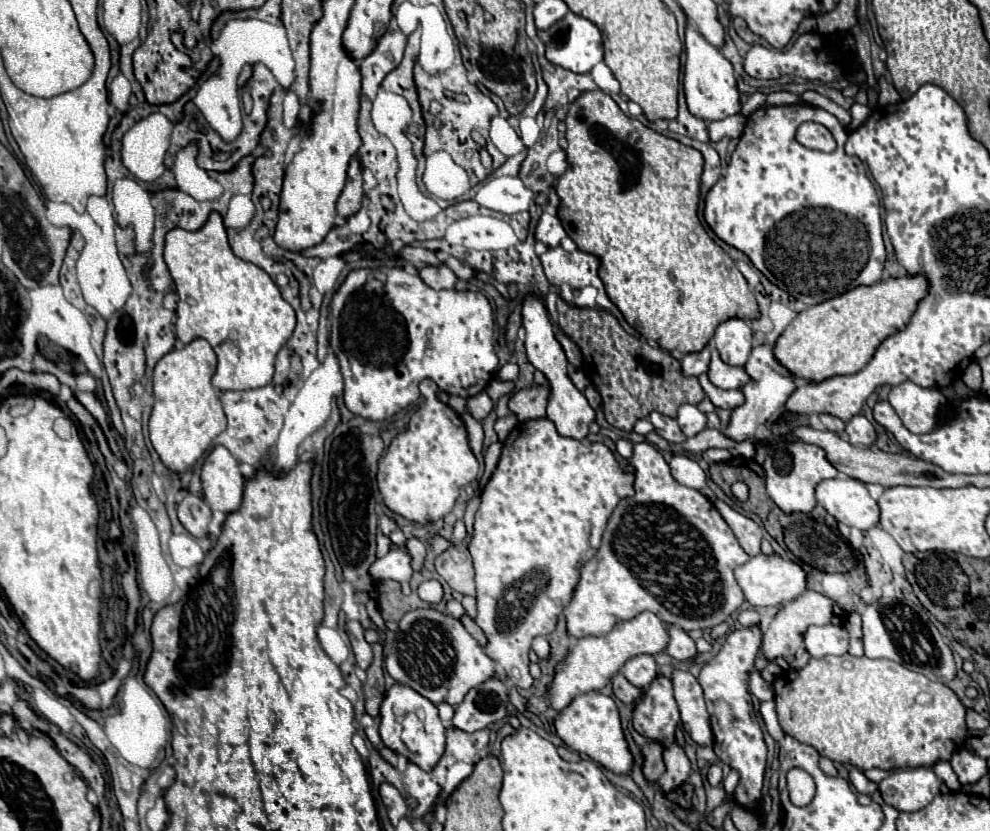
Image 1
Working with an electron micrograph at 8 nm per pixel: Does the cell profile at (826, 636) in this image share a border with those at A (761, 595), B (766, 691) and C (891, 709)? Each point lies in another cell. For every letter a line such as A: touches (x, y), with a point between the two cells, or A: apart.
A: apart
B: apart
C: touches (829, 655)

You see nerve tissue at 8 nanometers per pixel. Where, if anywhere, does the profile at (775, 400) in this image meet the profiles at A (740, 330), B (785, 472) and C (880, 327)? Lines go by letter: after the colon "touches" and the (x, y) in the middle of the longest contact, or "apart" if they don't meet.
A: touches (748, 356)
B: apart
C: touches (782, 364)

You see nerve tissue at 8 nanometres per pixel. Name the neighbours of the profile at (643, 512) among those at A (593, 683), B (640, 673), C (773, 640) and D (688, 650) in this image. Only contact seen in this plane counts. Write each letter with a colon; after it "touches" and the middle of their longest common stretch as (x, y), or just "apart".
A: touches (624, 620)
B: apart
C: apart
D: touches (680, 627)

